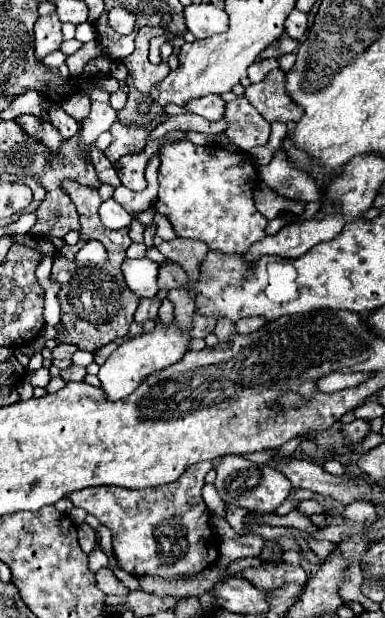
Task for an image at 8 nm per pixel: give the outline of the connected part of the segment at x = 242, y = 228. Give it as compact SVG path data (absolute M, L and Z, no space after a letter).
M189 140L171 142L161 148L161 166L159 166L159 198L155 210L163 214L177 236L201 240L209 250L219 250L223 254L243 254L257 240L265 238L267 218L257 212L253 204L253 192L257 186L257 170L249 154L229 152L223 146L195 146Z

